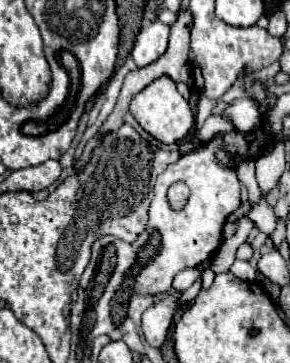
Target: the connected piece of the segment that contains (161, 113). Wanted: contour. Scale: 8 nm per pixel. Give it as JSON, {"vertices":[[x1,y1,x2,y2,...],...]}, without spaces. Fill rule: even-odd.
{"vertices":[[166,75,154,79,148,87,144,87,140,93,134,95,130,103,130,113,136,117,136,121,144,131,148,131,152,137,156,137,162,143,176,143,184,139,194,127,194,113,188,101,178,93,176,83]]}

